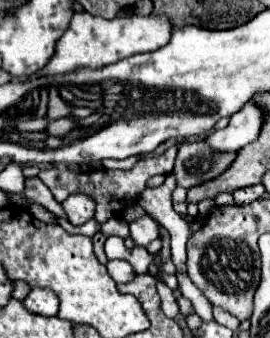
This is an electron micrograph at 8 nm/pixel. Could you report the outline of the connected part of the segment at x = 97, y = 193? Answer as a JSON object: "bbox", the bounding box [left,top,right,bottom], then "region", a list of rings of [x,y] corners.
{"bbox":[38,148,176,224],"region":[[[168,148],[162,156],[148,156],[144,160],[140,160],[134,168],[130,170],[96,170],[96,172],[72,172],[64,166],[54,166],[48,170],[40,170],[38,178],[50,188],[50,192],[54,194],[54,198],[58,202],[64,202],[70,194],[86,194],[92,196],[96,200],[96,214],[94,218],[104,224],[108,218],[120,214],[124,210],[126,204],[134,202],[142,190],[146,188],[146,180],[150,176],[166,175],[172,172],[174,168],[174,158],[176,158],[176,148]]]}

